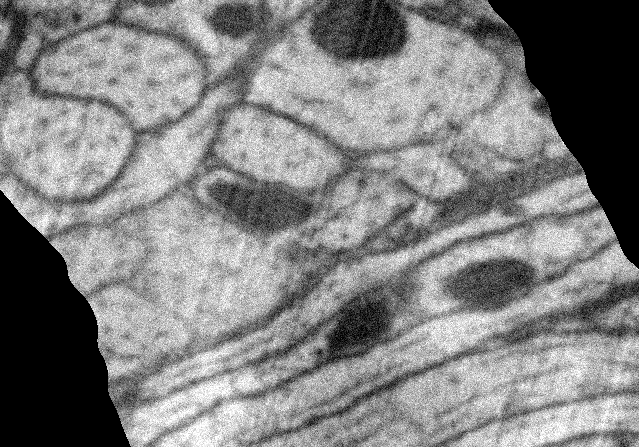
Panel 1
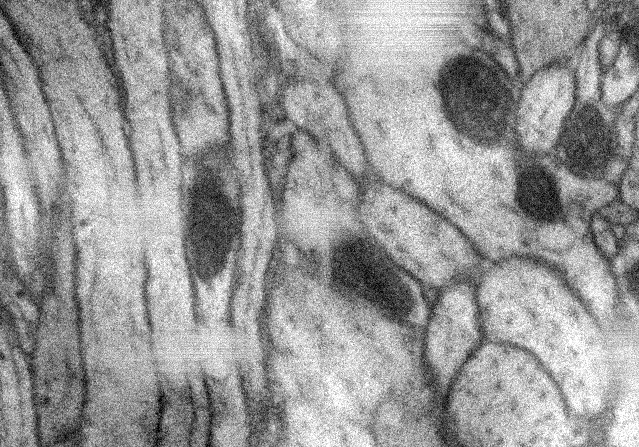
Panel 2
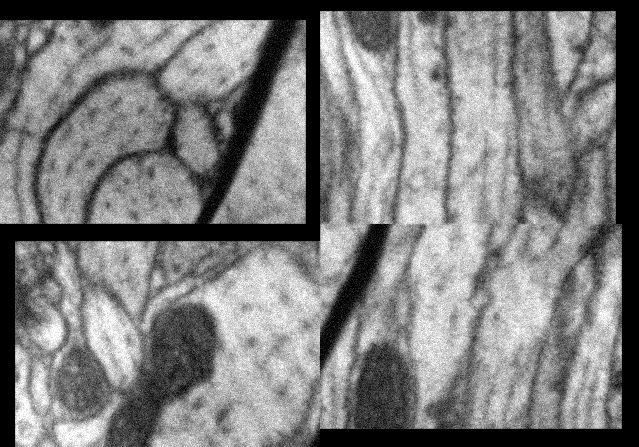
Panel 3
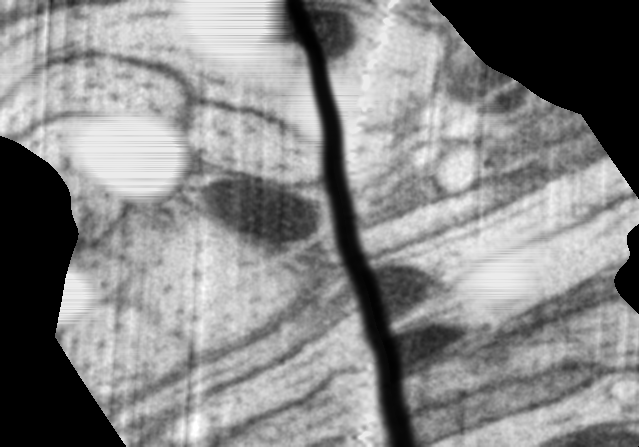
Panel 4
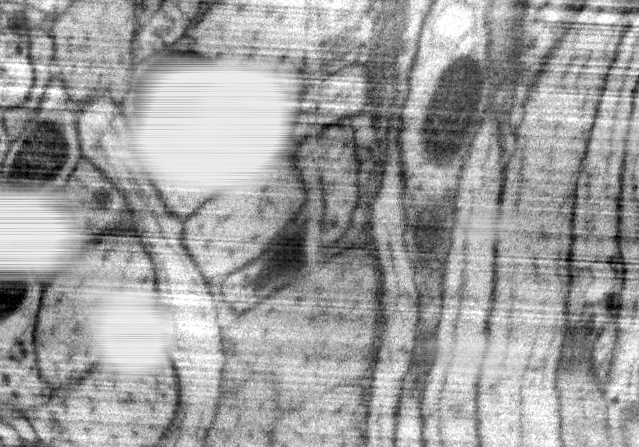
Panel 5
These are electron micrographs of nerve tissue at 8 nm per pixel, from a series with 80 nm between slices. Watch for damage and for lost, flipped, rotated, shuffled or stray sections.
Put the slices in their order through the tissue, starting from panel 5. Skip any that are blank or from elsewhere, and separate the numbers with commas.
5, 1, 2, 3, 4

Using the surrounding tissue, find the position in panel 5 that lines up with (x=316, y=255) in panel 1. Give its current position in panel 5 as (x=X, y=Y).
(x=345, y=242)

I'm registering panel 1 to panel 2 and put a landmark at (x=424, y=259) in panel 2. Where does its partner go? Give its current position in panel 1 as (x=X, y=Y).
(x=236, y=149)

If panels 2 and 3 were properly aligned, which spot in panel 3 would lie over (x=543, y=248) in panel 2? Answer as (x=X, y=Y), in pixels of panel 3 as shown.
(x=103, y=53)

